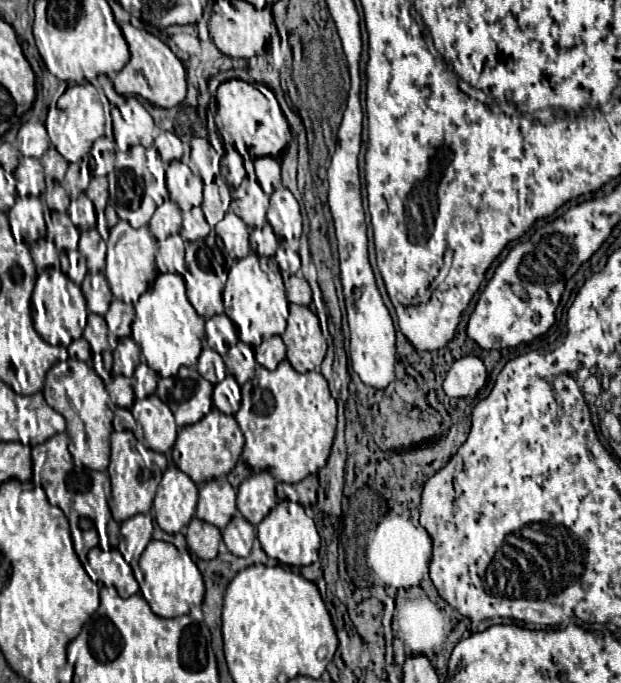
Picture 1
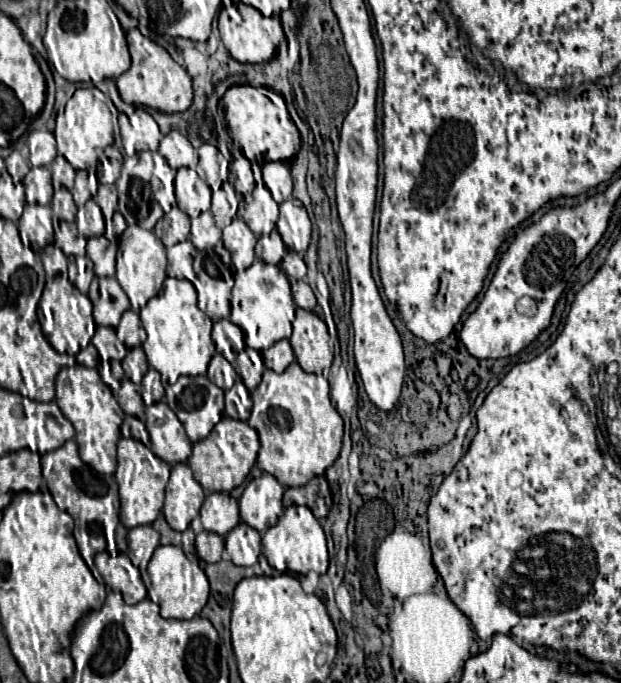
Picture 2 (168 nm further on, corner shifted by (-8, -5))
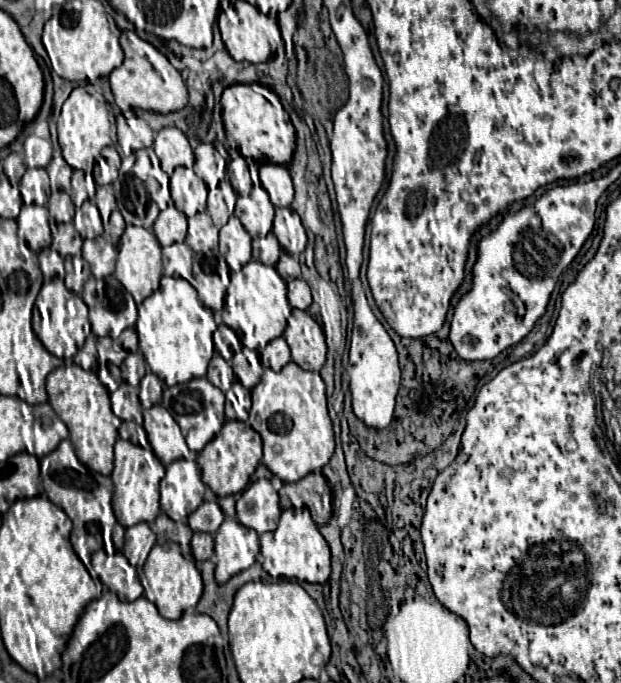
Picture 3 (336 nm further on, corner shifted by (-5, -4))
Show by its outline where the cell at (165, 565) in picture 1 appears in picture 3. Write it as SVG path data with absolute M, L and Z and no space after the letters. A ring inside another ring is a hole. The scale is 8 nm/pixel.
M173 542L169 544L155 544L153 552L147 554L147 562L136 568L141 584L144 588L144 596L159 608L159 614L167 620L181 618L187 610L195 608L203 594L203 582L201 574L195 568L193 558L189 560L181 554L180 547ZM145 563L145 564L144 564ZM141 573L145 578L141 578Z

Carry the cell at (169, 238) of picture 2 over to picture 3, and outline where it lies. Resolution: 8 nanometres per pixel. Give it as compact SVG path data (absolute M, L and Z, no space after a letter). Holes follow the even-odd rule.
M171 204L167 210L159 214L157 224L153 224L153 232L161 246L183 242L187 234L187 218Z

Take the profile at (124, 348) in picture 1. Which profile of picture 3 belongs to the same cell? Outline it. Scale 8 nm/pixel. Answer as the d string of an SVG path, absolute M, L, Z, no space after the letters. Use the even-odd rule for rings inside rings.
M129 353L120 366L122 378L132 386L138 386L142 377L146 374L144 358L138 353Z

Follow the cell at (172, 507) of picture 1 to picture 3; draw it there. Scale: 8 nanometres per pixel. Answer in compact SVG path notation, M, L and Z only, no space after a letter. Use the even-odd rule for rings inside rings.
M175 460L167 466L167 476L161 480L161 508L173 522L185 520L191 512L195 512L197 506L203 502L203 494L205 494L205 484L201 482L201 472L197 462Z

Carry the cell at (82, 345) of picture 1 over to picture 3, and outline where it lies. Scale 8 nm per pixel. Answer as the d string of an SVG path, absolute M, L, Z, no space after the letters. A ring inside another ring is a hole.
M87 336L83 348L79 348L79 352L75 354L75 362L85 368L85 370L91 370L93 364L97 362L97 348L95 348L95 336Z

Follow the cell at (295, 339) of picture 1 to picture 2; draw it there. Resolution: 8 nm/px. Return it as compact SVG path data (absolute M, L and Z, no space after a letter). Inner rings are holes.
M296 309L292 327L294 327L294 331L292 331L289 342L294 349L298 365L308 373L322 373L324 369L328 369L332 365L332 347L330 347L330 337L328 337L326 323L318 315L314 315L312 311Z

